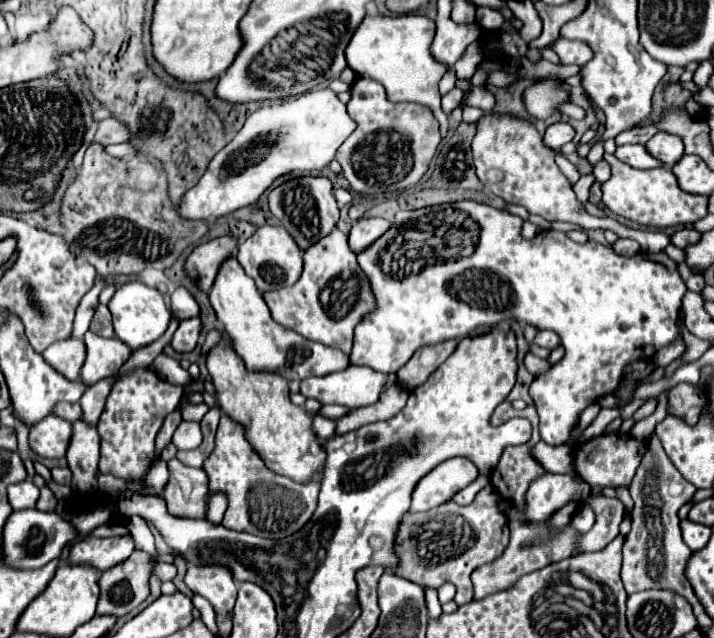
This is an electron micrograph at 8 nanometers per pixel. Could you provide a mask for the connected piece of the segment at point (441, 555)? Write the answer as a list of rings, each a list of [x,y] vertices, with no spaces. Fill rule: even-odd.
[[[485,488],[469,506],[443,504],[427,512],[407,512],[397,528],[395,554],[399,564],[393,574],[421,586],[439,588],[443,582],[453,582],[456,587],[454,601],[461,606],[473,600],[471,572],[483,562],[493,562],[507,546],[509,528],[507,516],[497,506],[499,492]]]

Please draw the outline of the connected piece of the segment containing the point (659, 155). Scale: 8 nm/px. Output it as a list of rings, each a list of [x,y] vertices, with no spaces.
[[[655,134],[655,138],[651,138],[647,144],[645,144],[647,152],[657,158],[659,162],[663,162],[665,166],[673,166],[675,162],[681,160],[683,156],[683,140],[679,136],[673,136],[673,134]]]

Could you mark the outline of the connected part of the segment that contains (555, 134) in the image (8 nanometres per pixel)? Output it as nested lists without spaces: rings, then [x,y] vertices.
[[[557,122],[557,124],[553,124],[553,126],[547,128],[543,142],[545,142],[549,148],[559,150],[563,144],[571,142],[573,136],[575,136],[575,130],[573,130],[567,122]]]

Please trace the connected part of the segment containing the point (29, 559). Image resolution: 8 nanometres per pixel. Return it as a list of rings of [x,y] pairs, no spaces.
[[[37,508],[19,510],[13,512],[3,528],[3,558],[1,564],[17,570],[35,570],[51,560],[59,558],[63,548],[73,542],[79,536],[79,532],[69,524],[65,518],[61,518],[57,512],[41,512]]]

